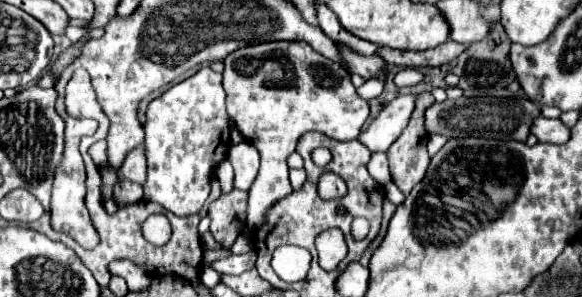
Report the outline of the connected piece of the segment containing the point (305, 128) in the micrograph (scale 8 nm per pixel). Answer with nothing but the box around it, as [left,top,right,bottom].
[223,42,369,230]

